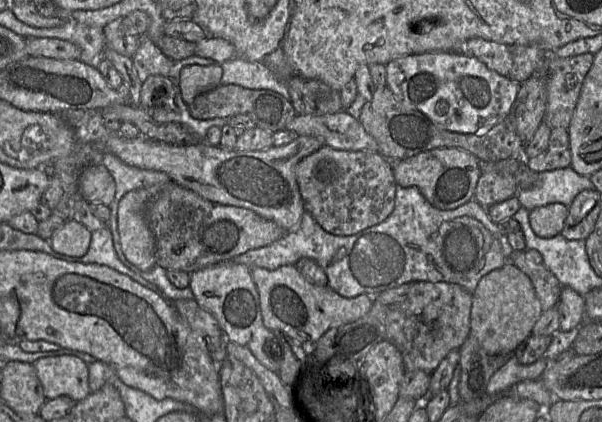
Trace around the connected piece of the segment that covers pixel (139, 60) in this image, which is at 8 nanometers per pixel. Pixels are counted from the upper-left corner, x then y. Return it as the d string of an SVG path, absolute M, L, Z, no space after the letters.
M147 35L140 36L140 44L132 62L141 82L151 75L162 75L175 80L177 91L182 68L168 58Z

